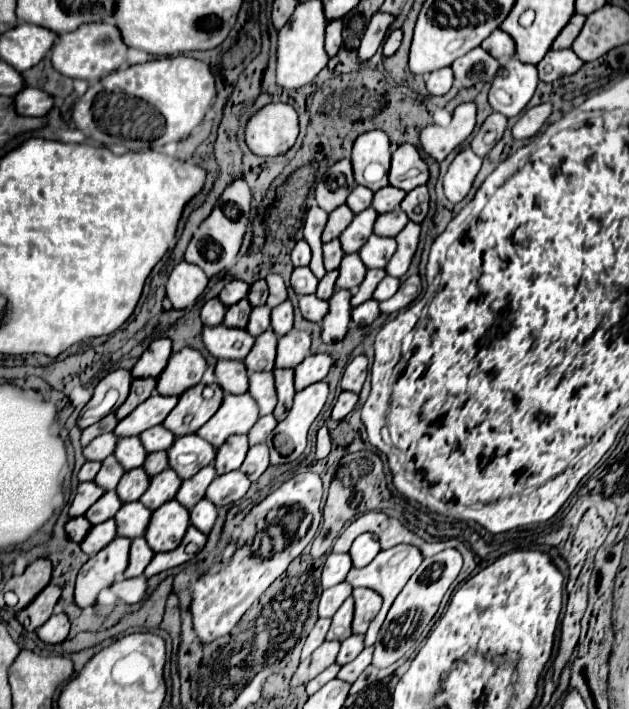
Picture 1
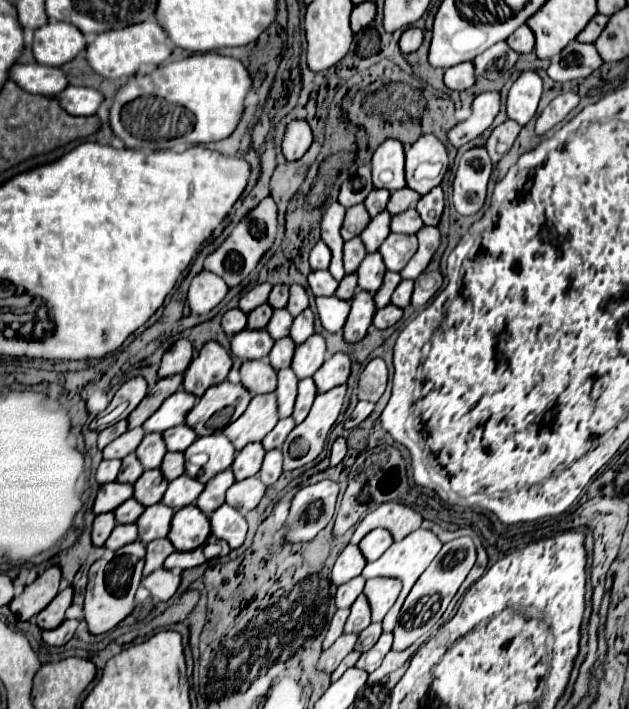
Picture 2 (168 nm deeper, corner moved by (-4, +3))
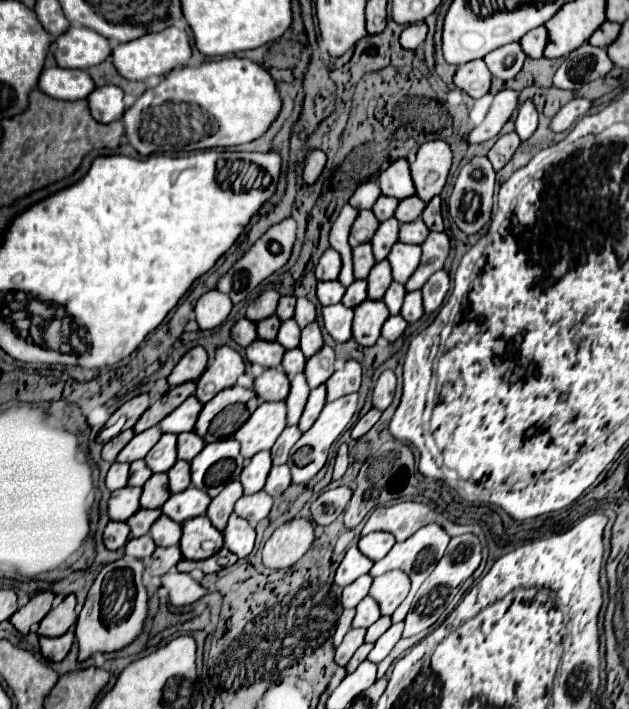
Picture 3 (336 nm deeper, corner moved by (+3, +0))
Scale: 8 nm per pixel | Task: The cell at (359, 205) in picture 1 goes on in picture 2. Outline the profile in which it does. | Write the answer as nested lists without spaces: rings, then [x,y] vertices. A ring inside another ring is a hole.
[[[373,189],[369,195],[367,195],[367,199],[363,201],[363,205],[367,207],[367,211],[369,211],[369,215],[373,217],[373,215],[377,215],[377,213],[381,213],[383,209],[385,209],[385,205],[387,205],[387,201],[389,201],[389,191],[385,191],[385,189]]]

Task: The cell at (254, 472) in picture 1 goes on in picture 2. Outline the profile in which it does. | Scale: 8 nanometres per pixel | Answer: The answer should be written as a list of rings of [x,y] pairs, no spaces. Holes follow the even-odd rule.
[[[271,449],[265,453],[263,457],[263,465],[261,465],[261,471],[257,473],[259,479],[265,483],[265,485],[273,485],[279,475],[281,475],[281,449]]]

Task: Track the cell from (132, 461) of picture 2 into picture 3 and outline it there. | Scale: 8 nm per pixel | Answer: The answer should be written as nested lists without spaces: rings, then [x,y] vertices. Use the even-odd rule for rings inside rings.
[[[136,460],[134,464],[130,464],[130,486],[144,486],[150,476],[152,470],[146,466],[144,460]]]

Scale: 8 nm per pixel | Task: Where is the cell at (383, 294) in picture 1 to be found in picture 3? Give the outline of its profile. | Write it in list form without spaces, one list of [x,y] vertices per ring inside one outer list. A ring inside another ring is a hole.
[[[408,292],[404,306],[402,306],[402,318],[406,322],[418,322],[422,316],[424,316],[422,292]]]

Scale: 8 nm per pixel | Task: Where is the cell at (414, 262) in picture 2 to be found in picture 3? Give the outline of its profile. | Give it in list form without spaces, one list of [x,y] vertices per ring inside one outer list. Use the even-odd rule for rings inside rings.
[[[432,232],[426,238],[426,244],[422,244],[422,264],[418,266],[418,272],[408,280],[406,290],[422,290],[426,280],[444,268],[444,262],[450,254],[450,238],[444,232]]]

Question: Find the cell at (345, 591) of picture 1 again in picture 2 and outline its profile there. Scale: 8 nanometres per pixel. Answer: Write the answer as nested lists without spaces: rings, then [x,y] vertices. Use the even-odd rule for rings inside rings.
[[[355,577],[355,579],[339,585],[337,593],[335,593],[335,607],[349,609],[353,605],[353,601],[363,593],[363,585],[365,585],[363,577]]]

